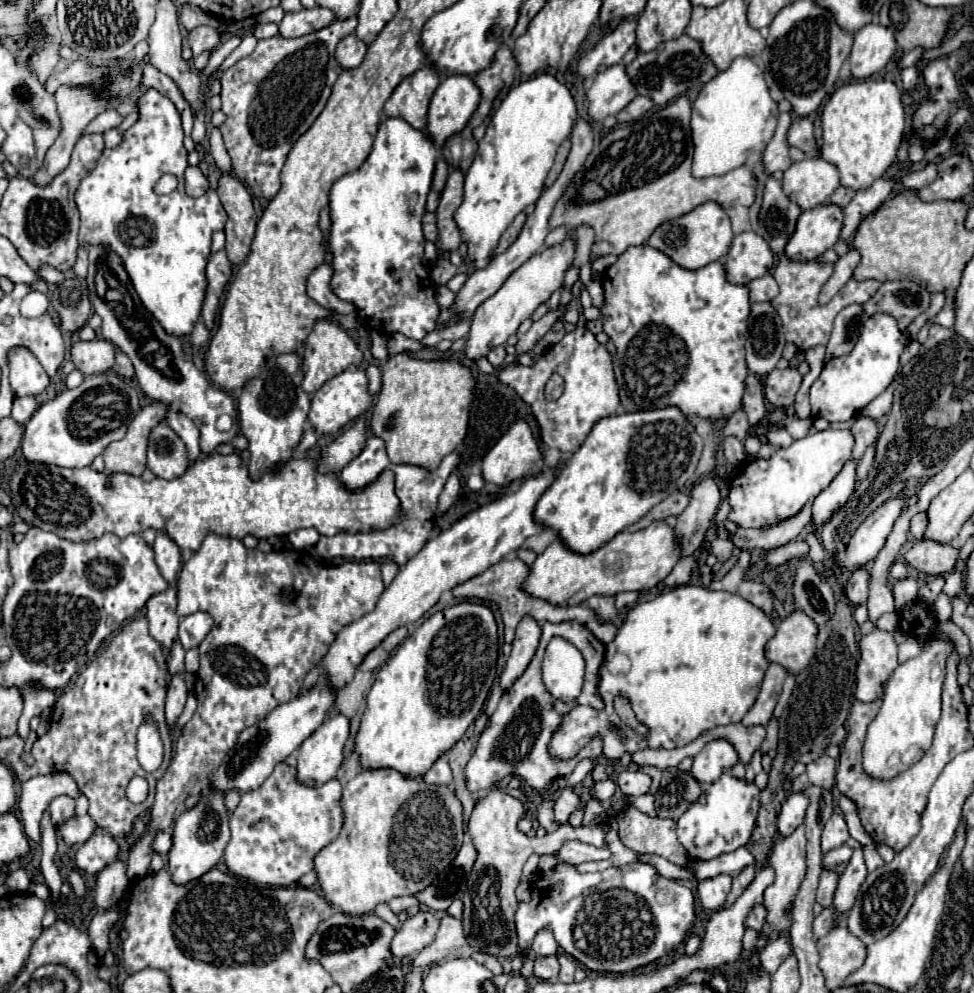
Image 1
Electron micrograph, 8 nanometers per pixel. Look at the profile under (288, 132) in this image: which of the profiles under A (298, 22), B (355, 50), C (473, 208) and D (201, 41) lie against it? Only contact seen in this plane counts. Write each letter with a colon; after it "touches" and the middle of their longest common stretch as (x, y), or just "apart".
A: touches (307, 33)
B: touches (336, 48)
C: apart
D: apart

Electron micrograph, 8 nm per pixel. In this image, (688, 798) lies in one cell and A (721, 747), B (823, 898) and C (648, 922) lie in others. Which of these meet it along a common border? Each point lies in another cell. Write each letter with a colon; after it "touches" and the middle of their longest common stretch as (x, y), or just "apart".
A: touches (696, 779)
B: apart
C: apart

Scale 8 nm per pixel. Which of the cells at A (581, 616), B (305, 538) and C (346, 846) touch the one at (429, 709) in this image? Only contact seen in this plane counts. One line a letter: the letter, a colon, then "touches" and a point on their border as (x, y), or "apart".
A: touches (473, 599)
B: apart
C: touches (394, 769)

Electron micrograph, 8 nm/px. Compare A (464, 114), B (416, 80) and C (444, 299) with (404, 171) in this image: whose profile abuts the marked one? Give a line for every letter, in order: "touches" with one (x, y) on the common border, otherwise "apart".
A: touches (432, 138)
B: touches (406, 121)
C: touches (436, 299)

